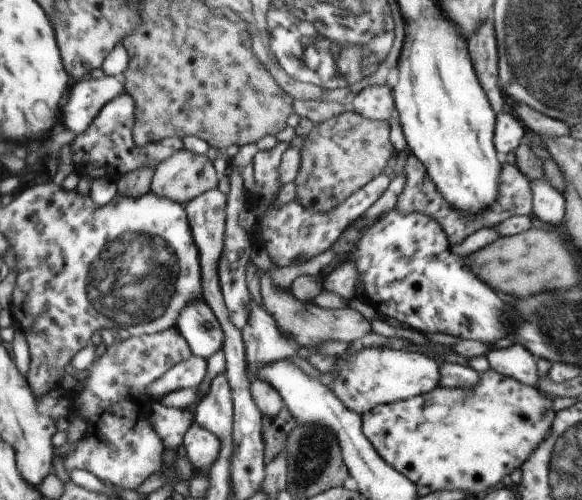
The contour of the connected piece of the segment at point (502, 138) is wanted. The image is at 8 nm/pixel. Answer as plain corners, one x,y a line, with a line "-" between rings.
500,111
496,115
495,146
501,156
505,156
524,140
524,128
521,121
510,111

